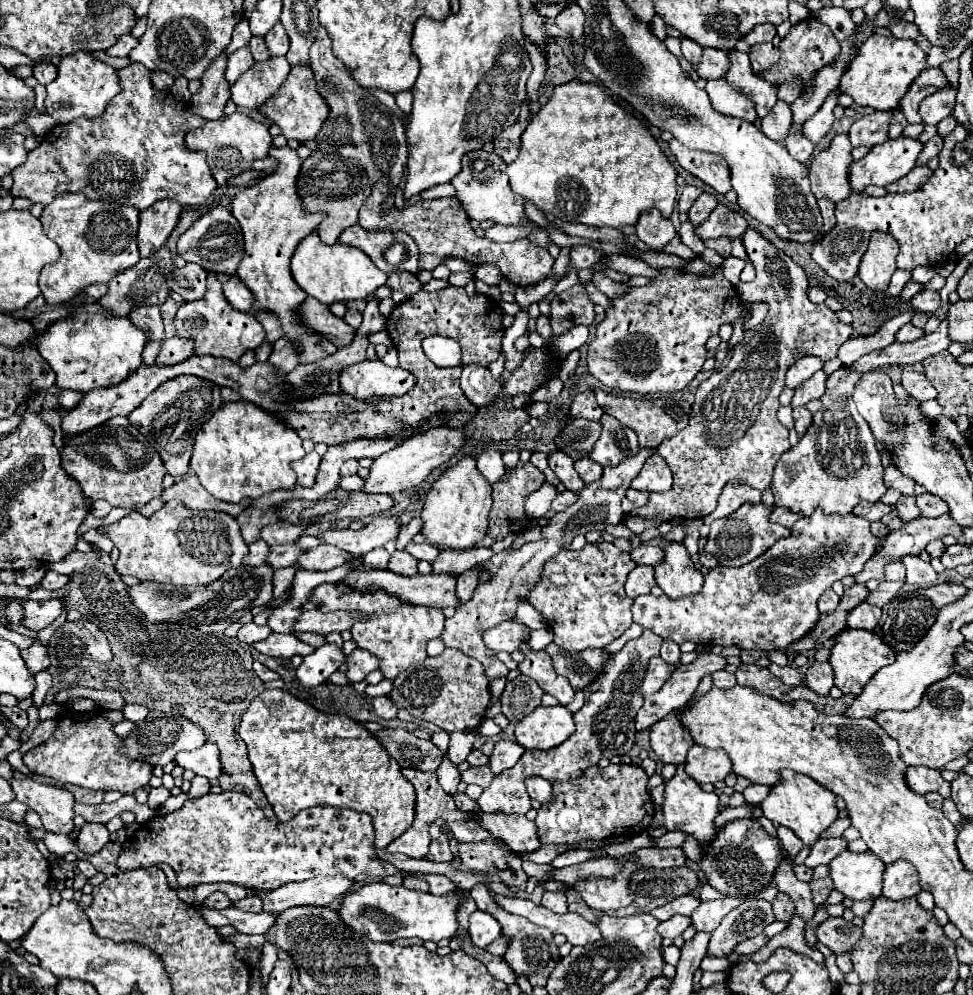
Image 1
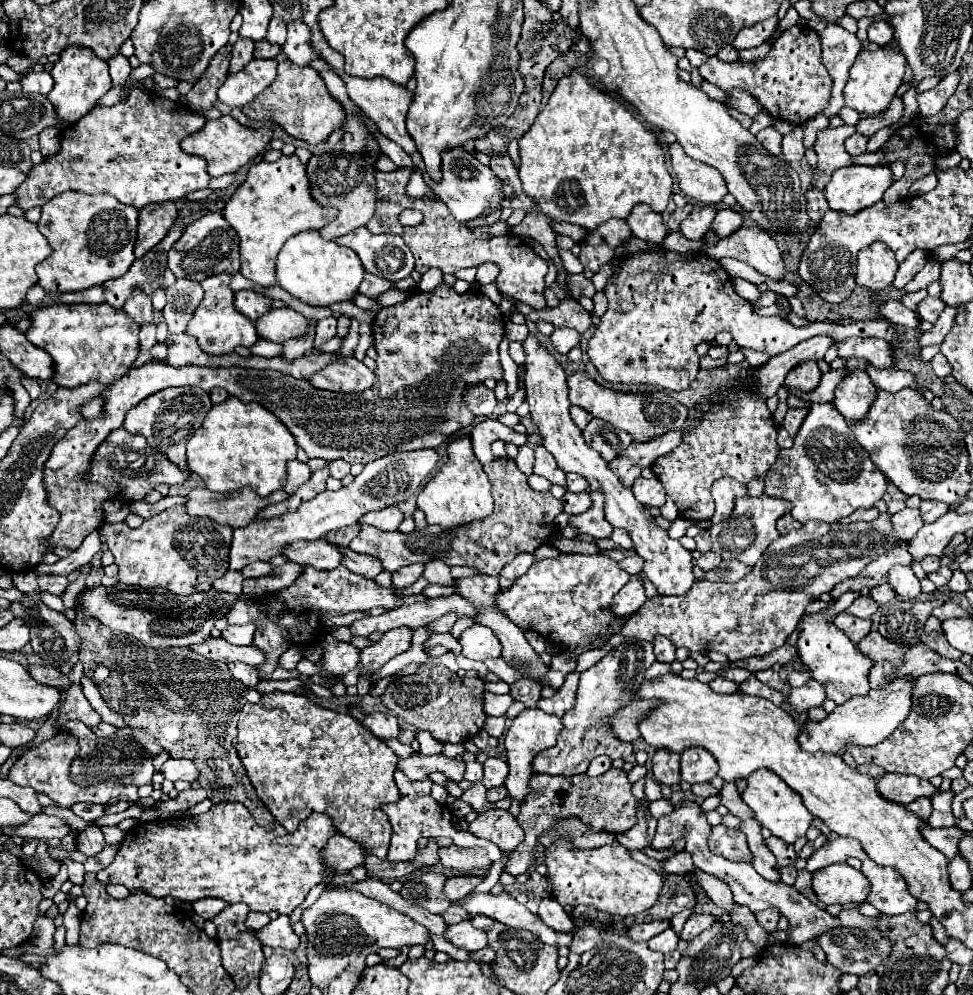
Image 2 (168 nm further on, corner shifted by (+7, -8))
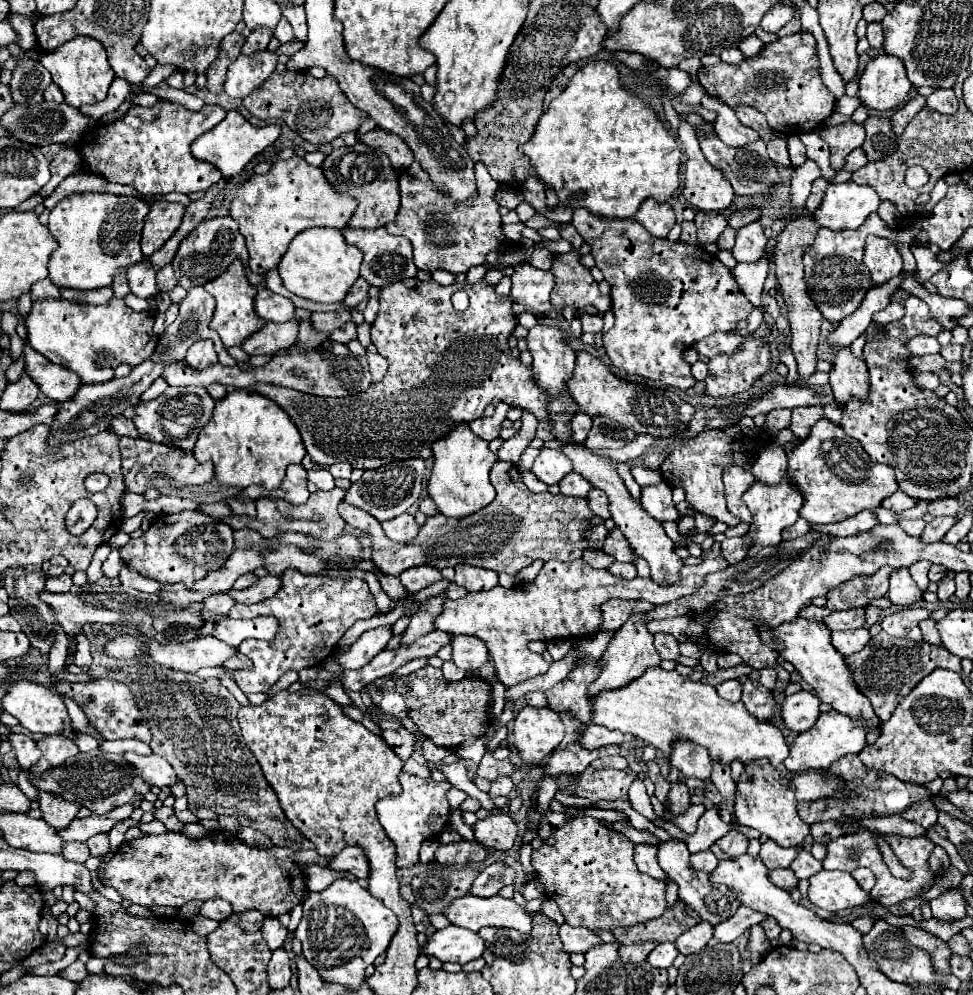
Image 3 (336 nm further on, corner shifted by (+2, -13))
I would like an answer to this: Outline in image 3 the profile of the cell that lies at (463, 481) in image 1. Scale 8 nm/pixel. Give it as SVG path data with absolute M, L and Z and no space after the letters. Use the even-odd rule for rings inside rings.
M467 424L451 428L451 436L437 440L431 450L435 464L427 482L427 492L435 500L441 514L449 518L465 518L495 500L495 488L489 482L489 470L497 462L497 454L493 454L487 442L475 436Z

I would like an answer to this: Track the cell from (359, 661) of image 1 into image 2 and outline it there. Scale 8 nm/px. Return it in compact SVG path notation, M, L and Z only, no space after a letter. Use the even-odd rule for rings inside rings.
M400 627L400 629L384 633L382 639L376 641L374 645L364 647L360 651L360 661L358 661L358 667L362 669L360 675L376 673L394 655L408 651L410 649L410 639L412 639L412 631L408 627Z

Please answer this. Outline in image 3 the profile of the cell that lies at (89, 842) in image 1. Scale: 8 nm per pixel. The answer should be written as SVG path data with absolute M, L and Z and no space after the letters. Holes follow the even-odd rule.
M99 834L99 836L91 836L91 840L87 840L87 846L91 850L91 856L101 856L109 850L109 834Z

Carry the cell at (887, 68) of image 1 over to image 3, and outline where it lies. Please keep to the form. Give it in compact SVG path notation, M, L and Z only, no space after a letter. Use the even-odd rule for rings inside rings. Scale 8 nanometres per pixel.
M889 54L873 58L859 80L861 102L879 112L895 110L907 98L909 90L911 82L907 80L903 62Z

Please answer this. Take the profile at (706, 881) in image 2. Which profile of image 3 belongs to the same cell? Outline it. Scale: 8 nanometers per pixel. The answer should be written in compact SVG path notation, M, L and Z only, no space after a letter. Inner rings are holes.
M753 926L749 932L749 960L751 960L751 964L757 964L767 954L767 950L771 950L771 946L763 934L763 928Z

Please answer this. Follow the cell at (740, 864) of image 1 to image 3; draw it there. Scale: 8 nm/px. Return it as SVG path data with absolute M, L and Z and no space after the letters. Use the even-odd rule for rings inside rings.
M731 830L731 832L727 832L723 838L719 838L715 844L717 844L725 854L729 854L729 856L741 856L741 854L747 852L749 838L747 838L745 834L741 834L741 832L737 832L737 830Z

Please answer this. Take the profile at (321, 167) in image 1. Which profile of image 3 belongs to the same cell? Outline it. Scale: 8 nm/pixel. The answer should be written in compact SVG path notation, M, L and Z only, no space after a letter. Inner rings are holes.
M365 144L339 146L323 162L325 178L333 188L359 200L359 206L349 222L349 228L379 228L395 220L399 212L399 172L391 166L383 152L377 152Z

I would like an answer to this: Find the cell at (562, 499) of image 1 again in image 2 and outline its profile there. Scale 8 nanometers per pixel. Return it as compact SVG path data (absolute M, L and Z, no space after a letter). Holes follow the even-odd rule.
M566 491L566 495L562 497L562 505L564 505L564 513L574 515L574 513L584 513L592 505L592 501L590 501L588 493L570 493L570 491Z

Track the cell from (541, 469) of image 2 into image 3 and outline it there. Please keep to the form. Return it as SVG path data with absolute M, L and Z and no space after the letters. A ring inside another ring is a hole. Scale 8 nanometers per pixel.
M543 448L541 454L535 458L531 470L545 484L559 484L559 480L567 476L573 468L571 468L571 460L567 460L563 452Z

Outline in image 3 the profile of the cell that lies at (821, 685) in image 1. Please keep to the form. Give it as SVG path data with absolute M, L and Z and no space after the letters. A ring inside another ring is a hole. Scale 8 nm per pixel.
M807 690L787 696L781 708L783 724L797 734L807 732L819 718L819 704L821 704L819 698Z

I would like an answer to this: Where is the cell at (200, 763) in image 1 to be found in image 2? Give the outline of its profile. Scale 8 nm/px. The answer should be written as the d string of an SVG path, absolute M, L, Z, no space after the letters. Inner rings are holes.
M168 759L162 767L162 775L170 781L182 779L182 781L194 783L194 781L198 781L200 771L192 759Z

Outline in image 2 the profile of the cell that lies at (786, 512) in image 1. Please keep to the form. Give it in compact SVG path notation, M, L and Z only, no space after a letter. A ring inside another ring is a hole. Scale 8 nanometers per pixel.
M786 513L784 517L780 517L780 519L778 519L778 533L780 533L780 535L788 533L790 529L798 529L798 527L802 527L802 523L800 523L800 521L796 521L790 513Z

